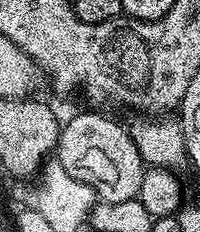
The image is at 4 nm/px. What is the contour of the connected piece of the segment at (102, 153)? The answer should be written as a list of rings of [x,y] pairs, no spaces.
[[[105,112],[78,113],[70,122],[61,126],[58,134],[56,159],[72,175],[78,179],[100,199],[108,203],[124,203],[135,200],[140,191],[140,183],[144,172],[144,162],[140,151],[136,151],[136,143],[130,138],[129,128],[125,124],[105,117]]]

